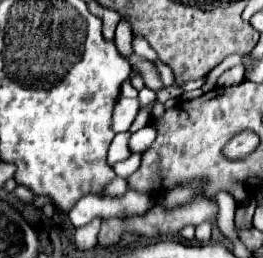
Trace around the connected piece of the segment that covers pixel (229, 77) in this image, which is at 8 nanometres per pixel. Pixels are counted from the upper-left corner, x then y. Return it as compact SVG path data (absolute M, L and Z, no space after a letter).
M242 65L234 66L230 70L226 70L217 81L217 87L229 87L232 84L239 84L244 80L244 67Z

